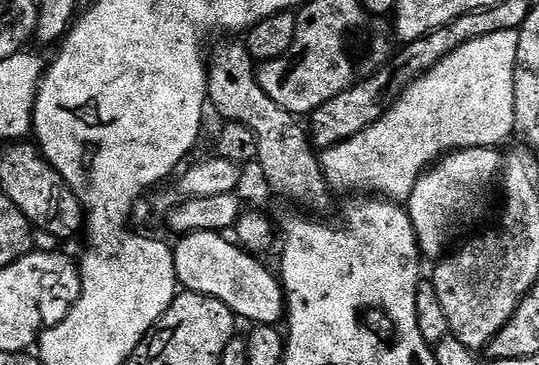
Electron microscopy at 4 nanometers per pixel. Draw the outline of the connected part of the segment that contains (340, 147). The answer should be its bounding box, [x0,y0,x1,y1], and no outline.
[320,30,519,203]

